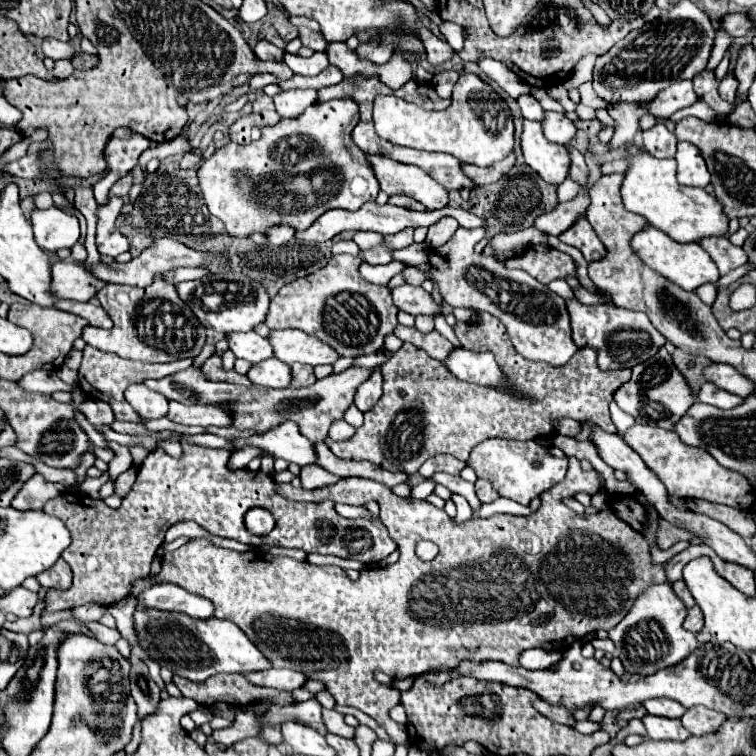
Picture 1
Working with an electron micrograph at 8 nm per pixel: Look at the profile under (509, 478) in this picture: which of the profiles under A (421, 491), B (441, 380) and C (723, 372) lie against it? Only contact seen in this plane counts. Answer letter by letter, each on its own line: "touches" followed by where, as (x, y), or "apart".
A: apart
B: touches (498, 437)
C: apart

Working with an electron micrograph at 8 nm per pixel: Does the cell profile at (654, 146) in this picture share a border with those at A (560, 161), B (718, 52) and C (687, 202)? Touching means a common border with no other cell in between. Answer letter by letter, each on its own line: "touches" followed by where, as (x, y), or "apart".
A: apart
B: apart
C: touches (655, 156)

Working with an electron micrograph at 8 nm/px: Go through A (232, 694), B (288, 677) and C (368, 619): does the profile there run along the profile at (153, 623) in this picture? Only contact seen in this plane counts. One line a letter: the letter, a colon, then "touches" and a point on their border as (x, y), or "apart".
A: touches (207, 678)
B: touches (257, 670)
C: touches (246, 636)

